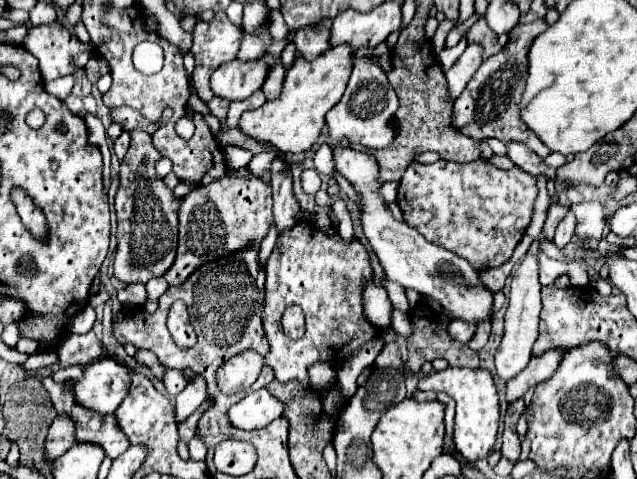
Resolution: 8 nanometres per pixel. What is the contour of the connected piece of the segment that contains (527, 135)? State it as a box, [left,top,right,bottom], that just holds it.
[451,19,549,159]

